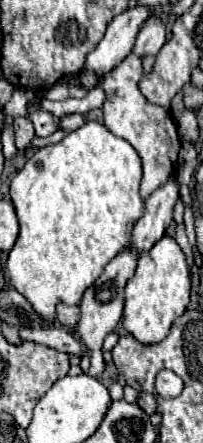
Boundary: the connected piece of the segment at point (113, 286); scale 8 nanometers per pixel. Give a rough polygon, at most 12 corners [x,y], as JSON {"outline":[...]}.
{"outline":[[117,254],[85,290],[75,332],[89,352],[87,374],[105,370],[103,338],[123,316],[123,288],[135,272]]}

